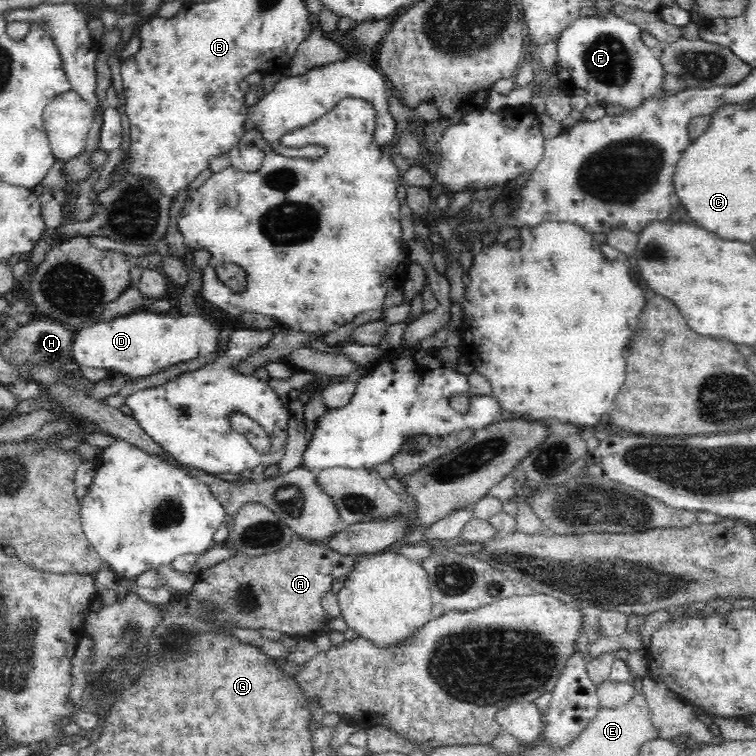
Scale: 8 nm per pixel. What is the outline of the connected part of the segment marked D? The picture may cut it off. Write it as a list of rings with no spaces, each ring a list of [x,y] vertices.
[[[152,309],[142,310],[80,328],[73,341],[71,356],[79,366],[106,368],[109,376],[122,373],[136,380],[182,361],[211,357],[219,348],[218,335],[224,324],[219,317],[170,316]]]

